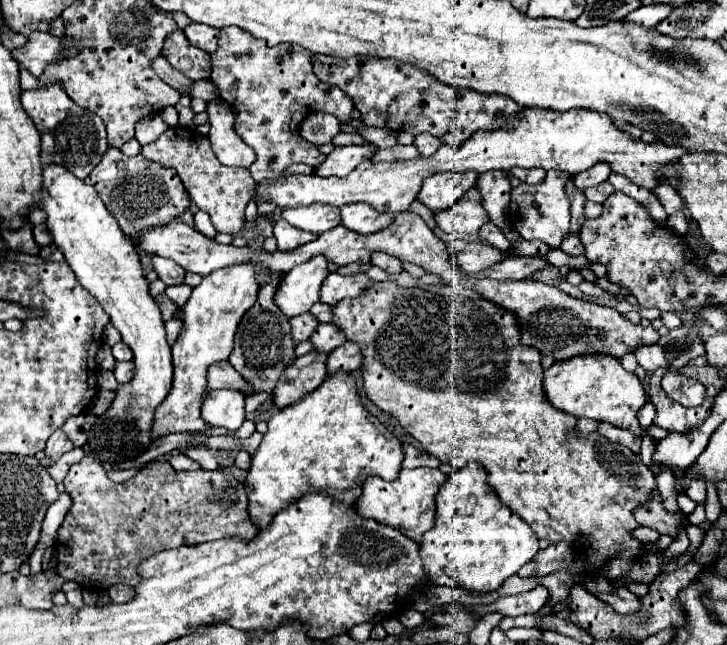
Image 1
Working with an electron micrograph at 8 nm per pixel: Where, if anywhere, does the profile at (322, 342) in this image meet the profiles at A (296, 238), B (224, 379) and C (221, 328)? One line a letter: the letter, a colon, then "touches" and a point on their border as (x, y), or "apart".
A: apart
B: apart
C: apart

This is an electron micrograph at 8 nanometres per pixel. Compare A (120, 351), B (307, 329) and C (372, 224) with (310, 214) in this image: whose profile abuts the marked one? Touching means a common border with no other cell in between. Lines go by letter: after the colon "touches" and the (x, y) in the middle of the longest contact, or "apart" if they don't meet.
A: apart
B: apart
C: touches (340, 215)

